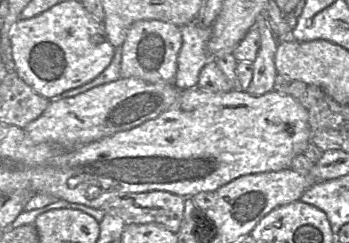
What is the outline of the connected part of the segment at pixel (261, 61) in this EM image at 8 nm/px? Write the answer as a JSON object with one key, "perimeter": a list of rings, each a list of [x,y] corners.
{"perimeter":[[[260,17],[255,27],[260,34],[260,48],[253,64],[253,77],[246,92],[259,96],[274,89],[276,71],[274,56],[278,47],[278,38],[272,33],[266,20]]]}

